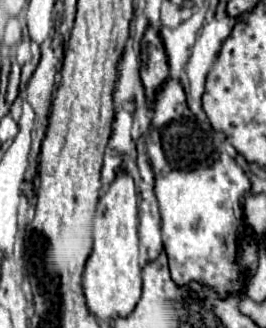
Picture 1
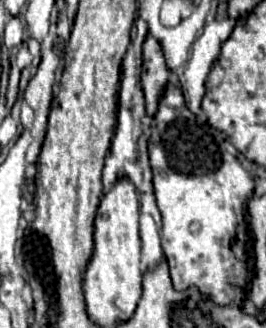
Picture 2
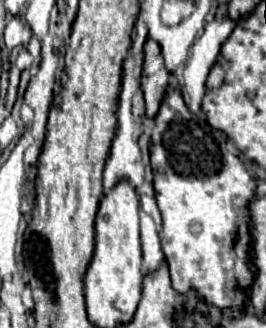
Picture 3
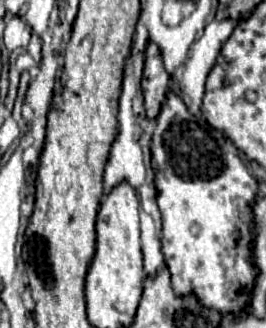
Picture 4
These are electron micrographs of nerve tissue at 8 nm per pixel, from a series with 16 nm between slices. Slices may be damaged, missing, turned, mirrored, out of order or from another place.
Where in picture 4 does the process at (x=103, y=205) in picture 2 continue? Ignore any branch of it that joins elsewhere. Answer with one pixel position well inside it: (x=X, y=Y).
(x=114, y=284)

